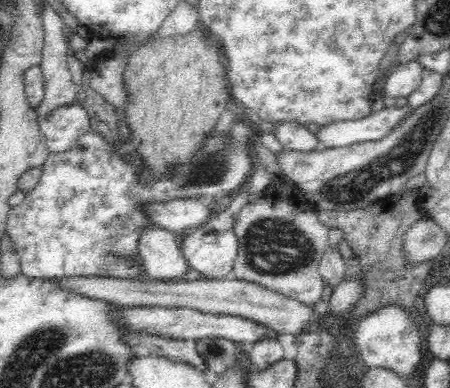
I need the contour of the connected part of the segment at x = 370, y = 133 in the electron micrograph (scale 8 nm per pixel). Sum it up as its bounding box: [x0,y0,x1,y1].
[313,105,413,148]

